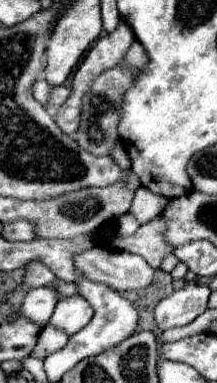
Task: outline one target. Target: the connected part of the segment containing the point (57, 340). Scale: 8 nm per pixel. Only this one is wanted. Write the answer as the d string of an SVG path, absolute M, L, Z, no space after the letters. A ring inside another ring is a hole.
M47 326L39 338L37 338L37 344L35 344L35 350L31 352L33 358L45 358L49 354L53 354L61 350L68 342L69 336L64 334L63 330L53 328L53 326Z

